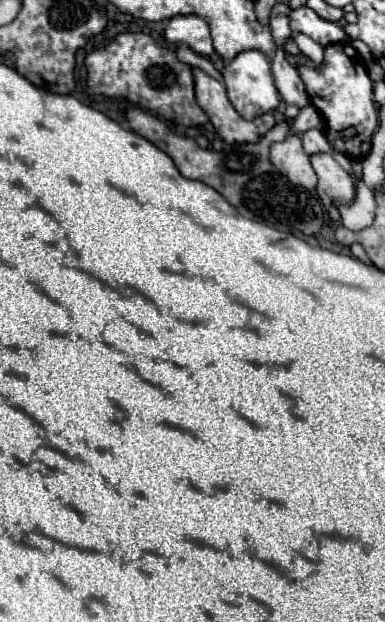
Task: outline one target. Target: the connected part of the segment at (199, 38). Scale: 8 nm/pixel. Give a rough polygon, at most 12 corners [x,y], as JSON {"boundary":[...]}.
{"boundary":[[200,16],[170,18],[164,38],[202,56],[214,52]]}

